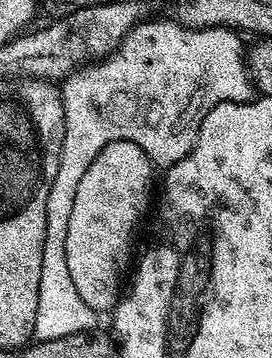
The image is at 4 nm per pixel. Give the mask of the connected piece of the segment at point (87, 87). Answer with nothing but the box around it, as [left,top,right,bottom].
[34,22,256,340]

